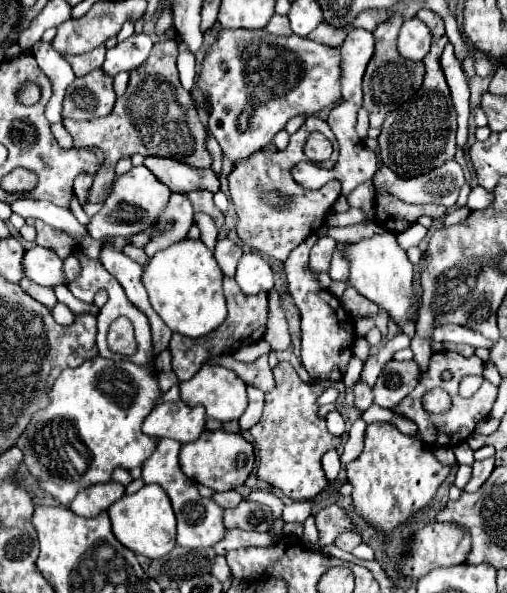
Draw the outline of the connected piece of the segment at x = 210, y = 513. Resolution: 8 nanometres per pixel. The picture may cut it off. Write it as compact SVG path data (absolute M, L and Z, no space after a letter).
M158 439L156 453L142 465L142 479L144 483L156 483L160 485L166 495L172 501L172 509L176 513L178 531L176 531L176 543L188 549L204 549L212 547L220 537L224 537L224 525L222 525L222 507L218 507L212 499L200 497L198 489L192 485L192 481L180 471L178 465L178 451L180 443L172 439Z

